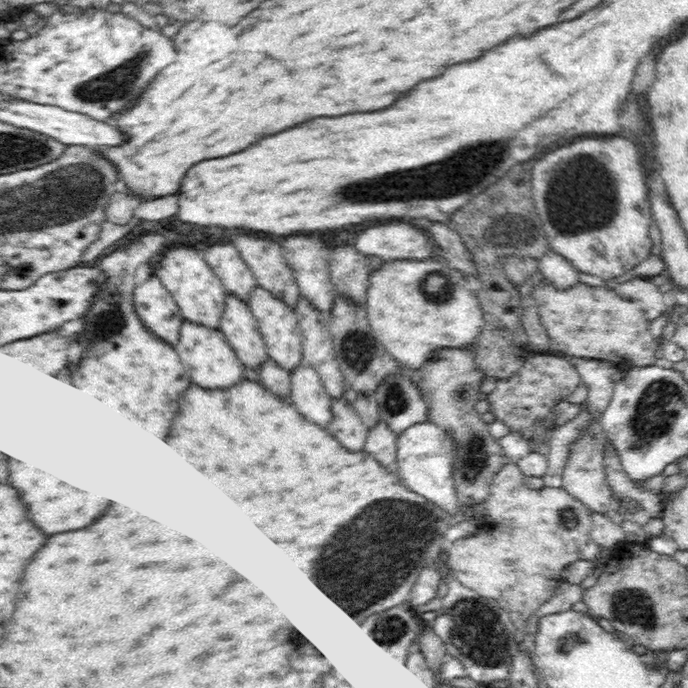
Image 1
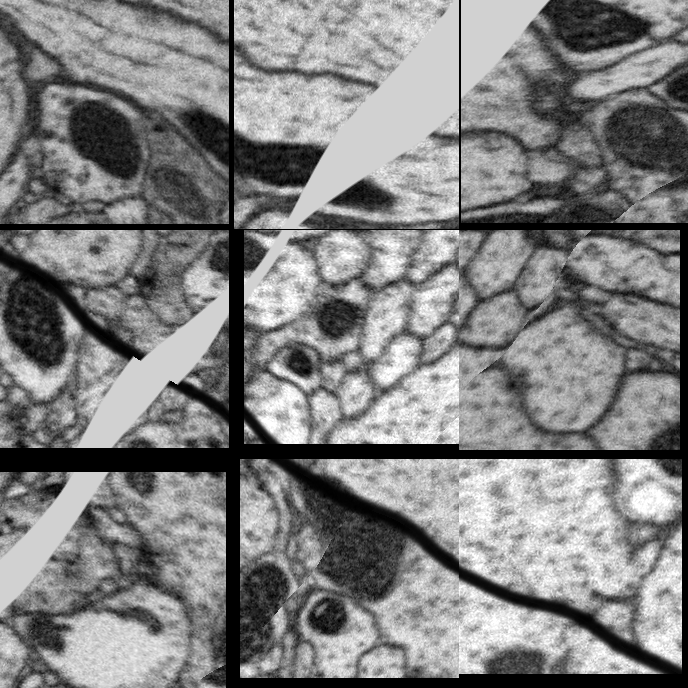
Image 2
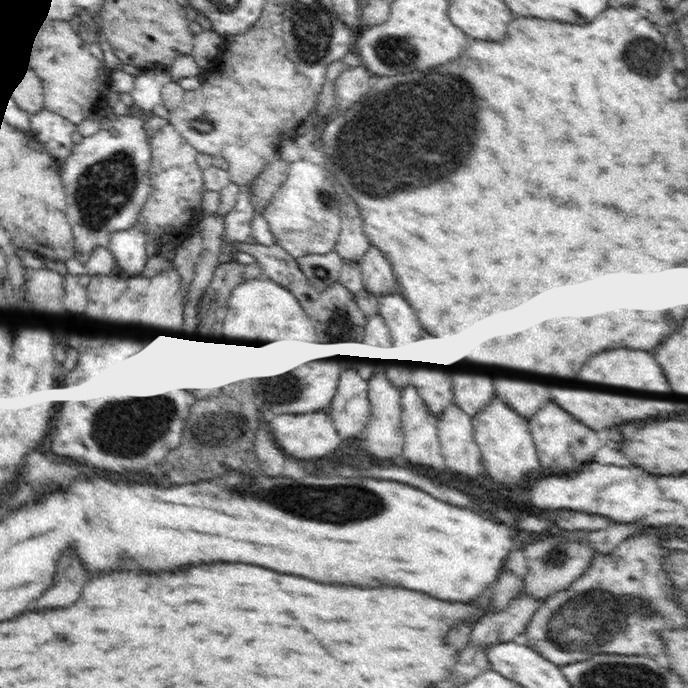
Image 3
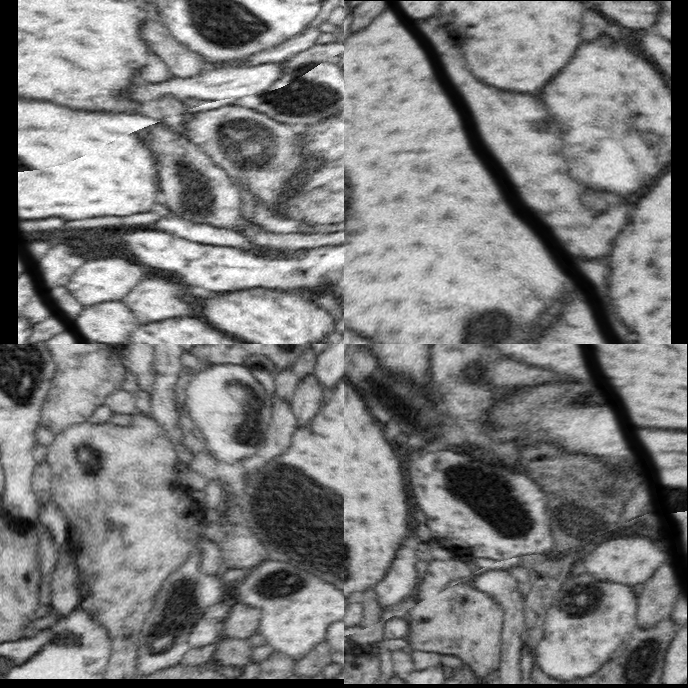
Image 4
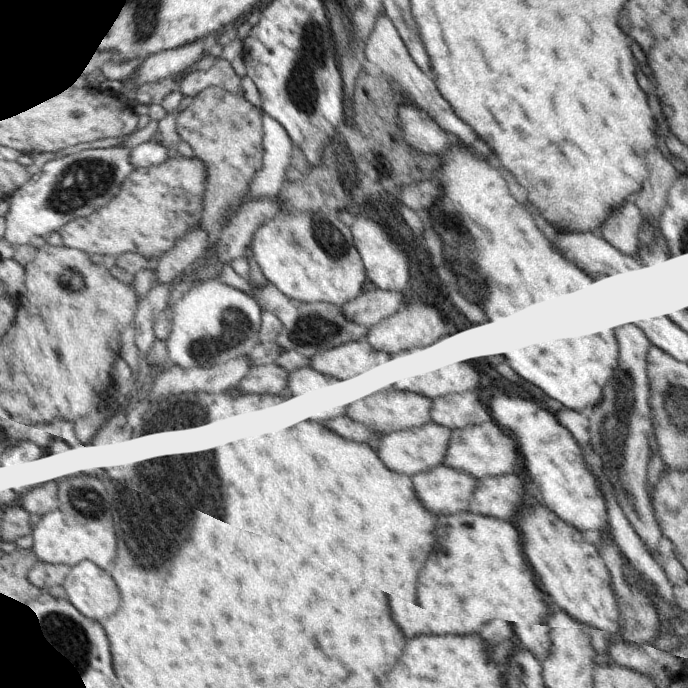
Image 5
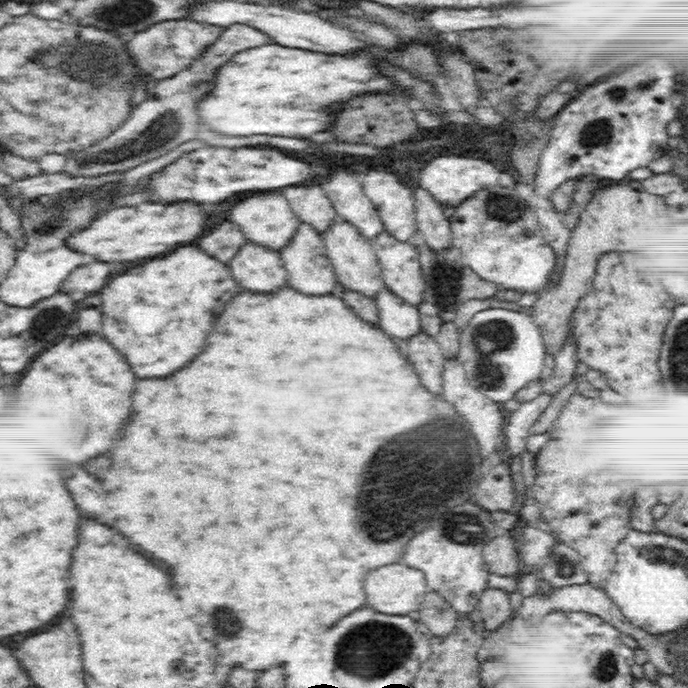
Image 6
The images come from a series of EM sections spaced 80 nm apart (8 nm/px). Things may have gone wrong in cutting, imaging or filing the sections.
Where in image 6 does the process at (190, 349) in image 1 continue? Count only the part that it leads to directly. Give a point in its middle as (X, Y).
(260, 270)

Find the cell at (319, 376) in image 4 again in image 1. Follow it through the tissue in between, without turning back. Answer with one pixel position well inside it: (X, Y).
(307, 391)

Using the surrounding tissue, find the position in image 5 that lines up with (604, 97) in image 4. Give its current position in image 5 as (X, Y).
(453, 675)

